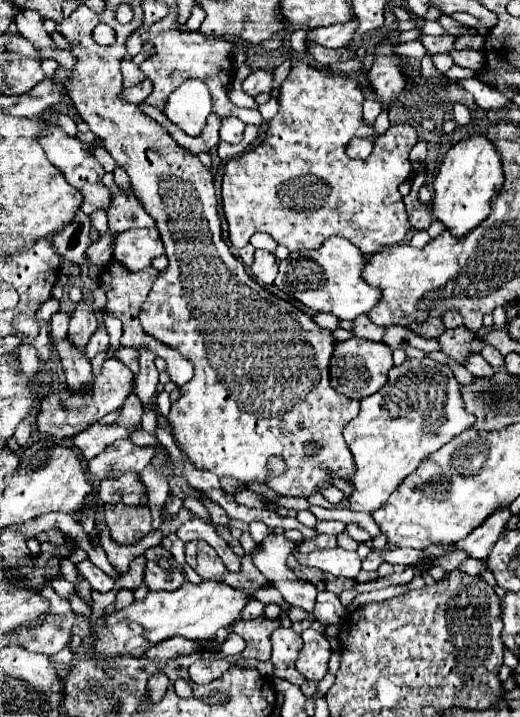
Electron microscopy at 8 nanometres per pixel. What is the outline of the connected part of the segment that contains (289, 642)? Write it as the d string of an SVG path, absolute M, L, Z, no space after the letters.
M279 627L271 635L271 643L273 643L271 661L275 665L273 675L281 677L293 685L303 685L305 677L301 677L301 673L297 673L297 669L295 669L295 659L297 659L297 653L301 651L301 637L297 633L293 633L293 629Z

